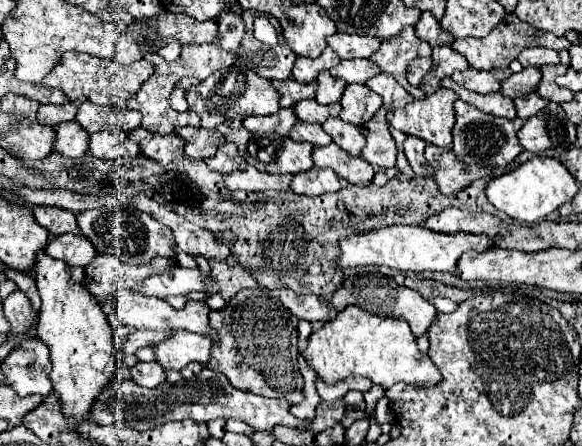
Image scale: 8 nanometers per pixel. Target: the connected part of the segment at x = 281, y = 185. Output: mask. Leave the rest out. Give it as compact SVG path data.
M247 167L245 171L233 171L233 175L225 177L225 185L231 191L245 189L245 191L265 191L265 189L277 189L277 191L287 191L291 185L291 175L271 175L271 173L261 173L255 167Z

